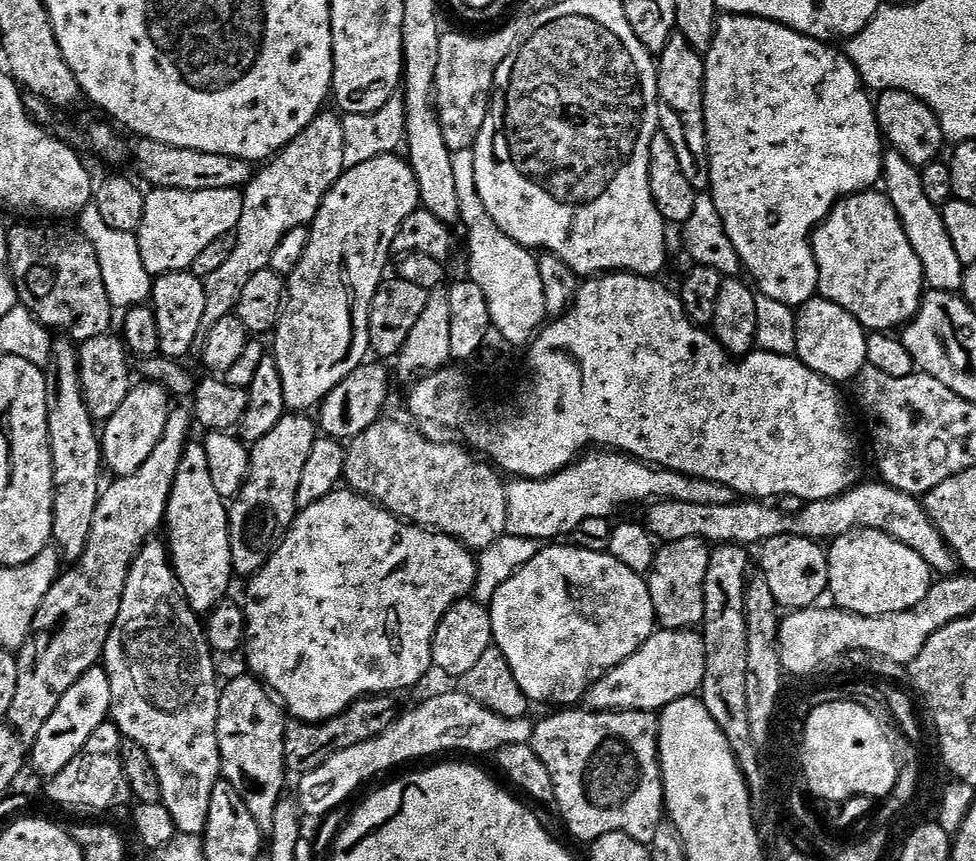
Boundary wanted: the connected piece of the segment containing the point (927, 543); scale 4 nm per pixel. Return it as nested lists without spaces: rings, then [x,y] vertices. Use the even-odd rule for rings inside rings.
[[[883,482],[857,483],[841,496],[829,500],[805,503],[800,512],[785,515],[778,506],[761,502],[756,498],[744,498],[734,504],[707,504],[686,500],[657,499],[647,505],[648,513],[643,523],[657,541],[674,543],[679,539],[698,538],[713,545],[739,544],[741,546],[763,545],[764,541],[789,532],[795,536],[809,536],[817,542],[831,542],[837,536],[853,528],[874,528],[910,546],[933,570],[937,577],[957,575],[958,559],[952,548],[930,518],[923,503],[917,497],[906,494]]]

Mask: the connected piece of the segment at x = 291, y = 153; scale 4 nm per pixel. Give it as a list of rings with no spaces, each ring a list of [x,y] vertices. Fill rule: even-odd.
[[[327,114],[317,116],[313,124],[306,126],[306,130],[302,130],[302,134],[298,134],[298,138],[291,140],[283,150],[277,152],[261,168],[264,169],[261,172],[259,169],[253,175],[252,181],[245,184],[242,189],[244,193],[242,218],[238,218],[234,251],[230,253],[229,260],[215,274],[203,277],[206,290],[206,314],[202,314],[201,333],[207,334],[214,330],[214,326],[218,326],[218,322],[222,322],[222,318],[235,313],[238,298],[242,298],[242,290],[245,288],[246,282],[250,282],[250,278],[254,278],[254,274],[258,274],[258,270],[269,267],[278,244],[286,237],[286,234],[289,234],[290,230],[294,230],[295,227],[311,225],[327,196],[327,192],[334,187],[345,171],[341,117],[339,115],[327,116]]]

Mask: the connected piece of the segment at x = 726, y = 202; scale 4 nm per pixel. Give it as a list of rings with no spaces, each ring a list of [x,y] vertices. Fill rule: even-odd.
[[[724,14],[719,17],[716,26],[716,37],[712,47],[708,49],[704,61],[704,117],[706,118],[706,138],[708,139],[708,153],[710,154],[710,193],[718,213],[725,223],[727,234],[734,244],[734,249],[740,255],[741,265],[748,270],[758,289],[759,295],[774,298],[774,302],[789,304],[792,309],[799,309],[801,304],[813,299],[818,292],[818,262],[814,258],[812,249],[812,234],[818,225],[823,224],[832,212],[832,207],[843,200],[845,196],[852,196],[858,186],[868,176],[869,185],[876,186],[881,183],[882,164],[886,151],[885,145],[876,144],[872,148],[872,156],[876,160],[851,160],[852,152],[848,148],[864,148],[871,140],[881,139],[882,133],[879,122],[876,120],[876,106],[869,89],[864,86],[864,79],[850,62],[850,58],[839,47],[823,40],[815,40],[803,36],[788,28],[785,24],[776,24],[772,20],[764,20],[761,16],[737,16]],[[864,124],[864,132],[856,127]]]

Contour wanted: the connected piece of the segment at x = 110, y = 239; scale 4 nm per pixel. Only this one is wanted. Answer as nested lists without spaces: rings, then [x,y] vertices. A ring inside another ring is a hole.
[[[89,206],[79,213],[78,227],[98,254],[98,266],[102,266],[102,282],[106,282],[106,294],[113,309],[127,310],[143,305],[152,295],[154,277],[146,270],[146,266],[142,266],[142,254],[138,250],[135,235],[113,230],[94,206]]]

